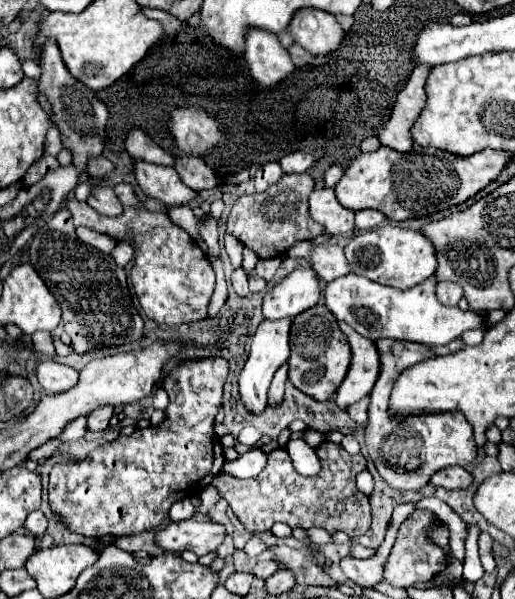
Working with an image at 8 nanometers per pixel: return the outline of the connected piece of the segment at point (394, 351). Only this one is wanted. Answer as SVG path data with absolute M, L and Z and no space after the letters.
M454 339L450 345L414 345L412 341L376 341L380 351L380 377L370 393L370 415L366 425L366 447L376 463L378 473L398 491L416 491L430 481L430 477L450 465L472 469L476 461L476 443L470 423L462 413L424 413L416 417L390 417L388 397L398 375L424 359L454 353L462 349L462 339Z

